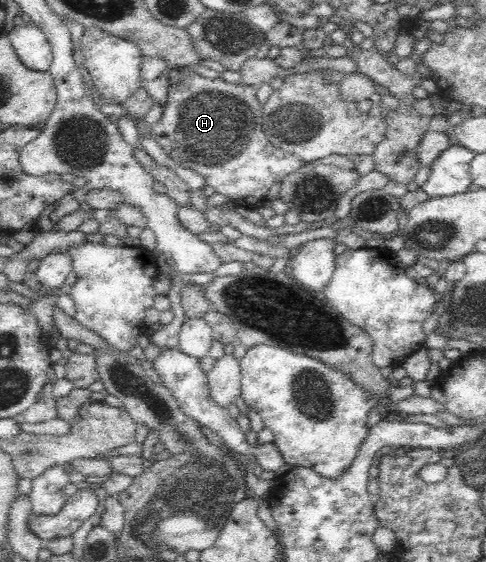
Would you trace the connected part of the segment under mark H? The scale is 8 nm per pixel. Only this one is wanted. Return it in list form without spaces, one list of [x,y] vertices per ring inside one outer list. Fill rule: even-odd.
[[[175,69],[170,71],[171,88],[163,105],[161,117],[149,126],[149,134],[161,145],[163,152],[178,166],[195,170],[203,176],[205,185],[213,186],[217,194],[229,199],[230,205],[241,204],[255,209],[261,208],[268,200],[269,190],[279,184],[286,176],[297,172],[303,164],[293,153],[275,148],[265,136],[263,128],[262,104],[256,95],[256,87],[228,84],[221,78],[209,79],[199,74]]]

